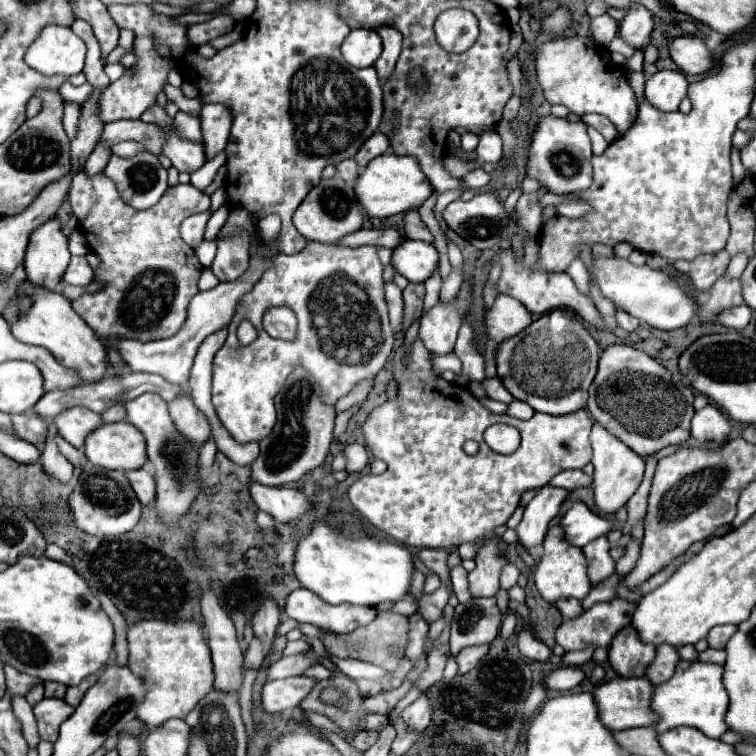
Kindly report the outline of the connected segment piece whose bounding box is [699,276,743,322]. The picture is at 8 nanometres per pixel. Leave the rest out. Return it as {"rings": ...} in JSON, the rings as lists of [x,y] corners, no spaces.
{"rings":[[[721,276],[713,284],[709,294],[711,294],[709,300],[705,300],[705,304],[701,304],[701,312],[699,312],[699,318],[703,322],[713,322],[713,318],[721,310],[743,304],[743,298],[741,298],[741,280],[739,278],[729,280],[727,276]]]}

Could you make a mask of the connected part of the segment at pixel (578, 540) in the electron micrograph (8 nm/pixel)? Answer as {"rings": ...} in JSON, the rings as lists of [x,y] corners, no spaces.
{"rings":[[[573,502],[559,524],[565,530],[565,540],[579,548],[611,530],[611,522],[591,512],[583,502]]]}

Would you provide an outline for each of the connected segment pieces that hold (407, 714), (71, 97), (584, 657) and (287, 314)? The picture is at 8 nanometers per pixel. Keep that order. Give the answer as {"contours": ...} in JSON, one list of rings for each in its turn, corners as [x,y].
{"contours":[[[[423,694],[411,706],[407,706],[401,712],[401,718],[403,718],[403,722],[407,724],[407,728],[411,732],[417,732],[417,734],[423,732],[429,726],[429,722],[431,722],[431,704],[429,704],[427,696]]],[[[65,82],[61,88],[59,88],[59,94],[61,94],[61,98],[65,98],[65,100],[69,100],[69,102],[85,102],[87,98],[89,98],[89,94],[91,94],[91,84],[89,82],[85,82],[83,86],[79,86],[79,88],[75,88],[75,86],[71,86],[69,82]]],[[[589,646],[589,648],[585,648],[585,650],[577,650],[577,652],[567,652],[565,656],[563,656],[563,660],[561,660],[561,664],[565,664],[565,666],[583,666],[583,664],[587,664],[589,660],[591,660],[591,656],[593,656],[593,646]]],[[[287,306],[269,308],[263,316],[263,327],[273,338],[291,340],[297,330],[297,318],[295,318],[293,310],[289,310]]]]}

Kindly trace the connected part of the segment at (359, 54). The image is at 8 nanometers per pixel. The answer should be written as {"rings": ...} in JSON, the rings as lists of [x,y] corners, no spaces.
{"rings":[[[351,30],[349,36],[341,44],[341,54],[345,62],[357,68],[373,66],[375,60],[381,56],[381,38],[375,30]]]}

